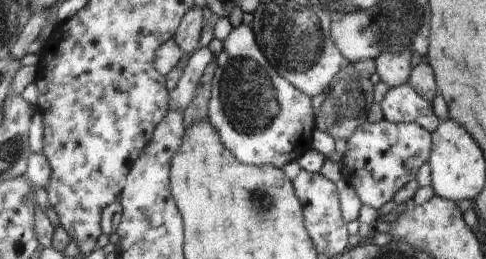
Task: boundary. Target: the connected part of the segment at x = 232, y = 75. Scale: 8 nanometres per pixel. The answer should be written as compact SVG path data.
M242 22L232 27L224 41L224 49L218 58L218 69L213 81L213 96L209 118L222 135L224 145L243 162L244 165L274 165L282 169L286 163L296 161L310 149L314 131L314 111L310 97L284 79L268 60L255 37L254 30Z

